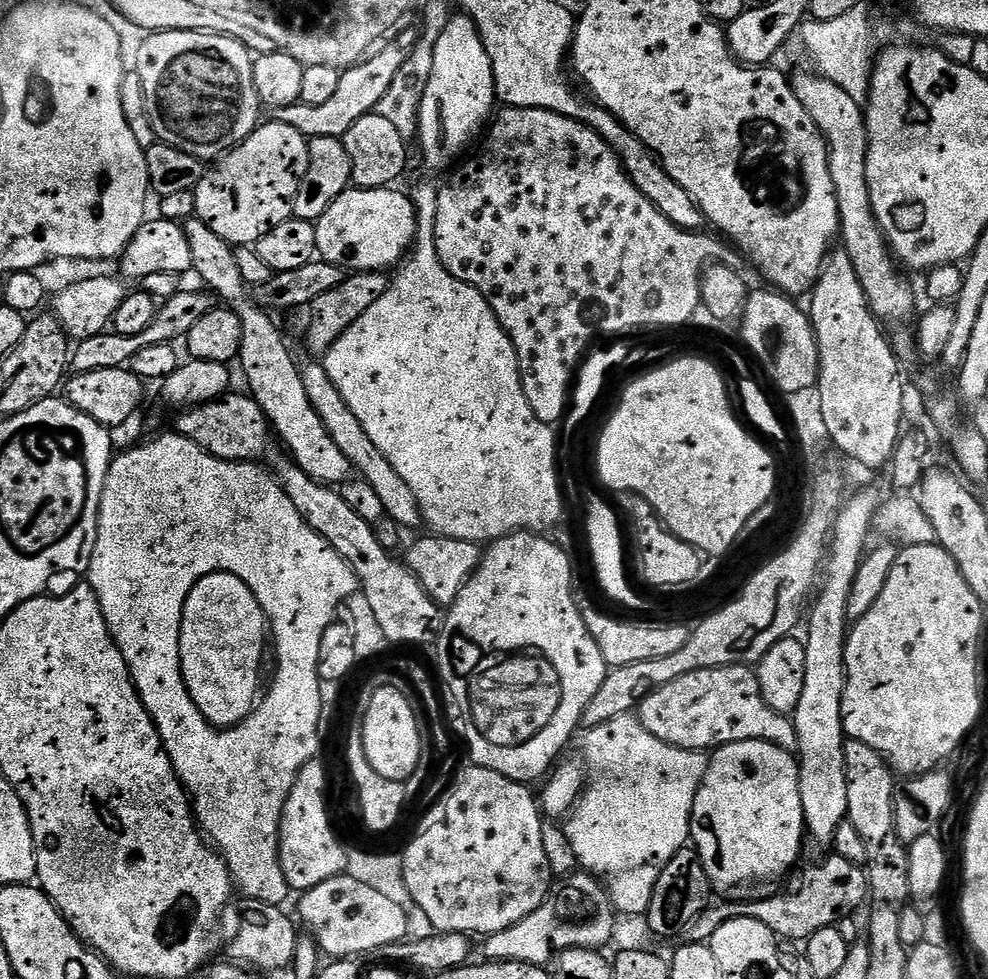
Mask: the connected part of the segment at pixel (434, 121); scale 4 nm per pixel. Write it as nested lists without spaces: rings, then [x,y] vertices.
[[[466,14],[453,15],[435,46],[430,83],[420,111],[418,145],[430,169],[446,169],[478,132],[485,129],[496,106],[495,91],[493,67],[475,22]]]

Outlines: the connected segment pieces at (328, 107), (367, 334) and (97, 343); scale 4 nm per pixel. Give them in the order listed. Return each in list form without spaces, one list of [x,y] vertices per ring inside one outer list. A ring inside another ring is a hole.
[[[398,40],[385,44],[379,52],[375,52],[370,59],[362,61],[358,66],[341,72],[337,92],[327,102],[322,102],[322,106],[306,106],[302,103],[282,106],[275,109],[275,123],[294,126],[294,130],[309,138],[334,138],[335,136],[342,138],[346,130],[350,130],[350,126],[358,122],[358,118],[374,112],[378,102],[382,102],[382,94],[390,90],[390,82],[394,82],[394,74],[398,74],[398,69],[402,67],[402,62],[406,62],[410,51],[409,41]]]
[[[435,183],[420,184],[416,189],[411,189],[412,205],[416,208],[416,238],[410,249],[410,255],[395,273],[397,276],[391,277],[385,293],[330,346],[328,352],[322,356],[322,363],[326,374],[330,374],[330,382],[338,386],[338,394],[346,398],[346,406],[354,410],[354,418],[362,422],[362,430],[370,434],[370,442],[374,442],[374,446],[382,450],[390,466],[398,470],[402,482],[406,482],[406,486],[410,486],[410,490],[414,492],[423,523],[429,524],[432,527],[429,529],[435,535],[491,542],[500,540],[503,536],[509,536],[511,532],[544,534],[544,525],[552,524],[553,520],[556,520],[557,512],[560,512],[560,499],[552,471],[552,452],[557,444],[555,434],[552,425],[539,420],[534,410],[530,410],[530,402],[526,402],[526,390],[522,390],[518,354],[506,330],[502,330],[494,310],[490,310],[486,298],[482,298],[482,294],[478,294],[474,286],[466,282],[458,282],[458,278],[454,278],[454,274],[450,274],[450,270],[446,270],[446,266],[442,266],[438,258],[434,222],[438,218],[439,193],[439,187]]]
[[[182,290],[174,294],[174,298],[163,301],[156,309],[156,319],[142,334],[133,336],[120,336],[115,330],[105,330],[98,336],[91,336],[79,341],[70,352],[70,368],[75,374],[90,374],[90,370],[110,370],[131,365],[134,354],[146,346],[155,344],[172,344],[176,340],[183,341],[194,330],[196,323],[212,311],[214,300],[211,295],[200,292]],[[201,292],[201,293],[200,293]],[[204,295],[204,296],[203,296]]]

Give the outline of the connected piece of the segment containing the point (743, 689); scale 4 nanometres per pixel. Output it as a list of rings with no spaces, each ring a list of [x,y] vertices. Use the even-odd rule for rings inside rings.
[[[746,664],[718,666],[706,670],[694,670],[694,674],[682,674],[682,678],[654,690],[645,700],[641,700],[638,715],[642,726],[646,726],[646,730],[650,730],[654,738],[662,738],[662,742],[679,748],[689,748],[691,752],[715,750],[727,744],[747,740],[770,742],[790,753],[795,753],[798,749],[795,723],[785,713],[770,707],[766,698],[762,698],[762,690],[755,671]]]

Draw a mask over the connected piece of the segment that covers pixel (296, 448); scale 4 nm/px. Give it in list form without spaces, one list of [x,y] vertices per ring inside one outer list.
[[[199,218],[183,221],[182,231],[190,246],[192,272],[200,275],[201,282],[205,284],[203,287],[213,297],[221,296],[224,299],[221,301],[236,312],[242,322],[238,365],[240,364],[250,388],[249,395],[266,414],[275,435],[279,439],[281,437],[290,450],[293,463],[321,484],[343,485],[353,473],[352,464],[338,450],[322,420],[315,413],[302,383],[298,362],[288,350],[279,328],[272,320],[274,318],[256,304],[250,295],[249,285],[242,278],[242,270],[238,270],[236,248],[218,238],[218,234],[214,234],[214,230],[210,230],[210,226],[206,226],[206,222]]]

